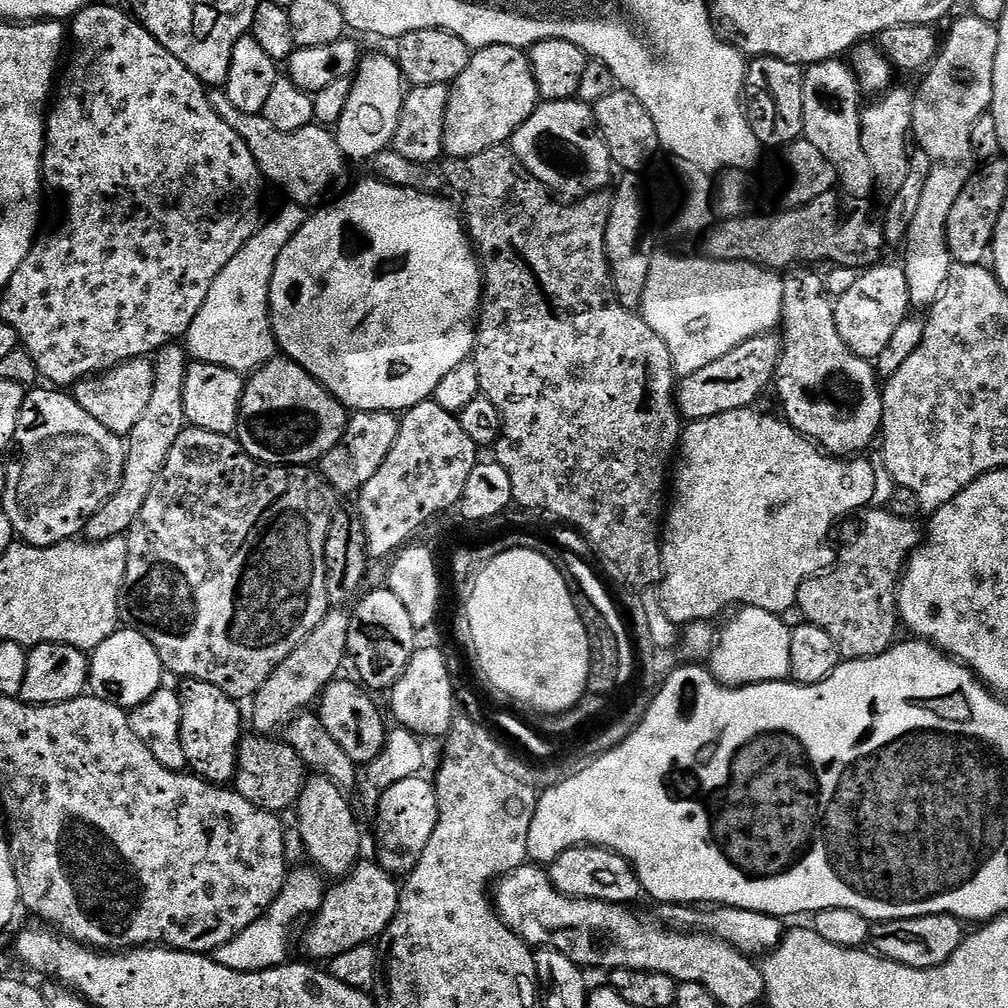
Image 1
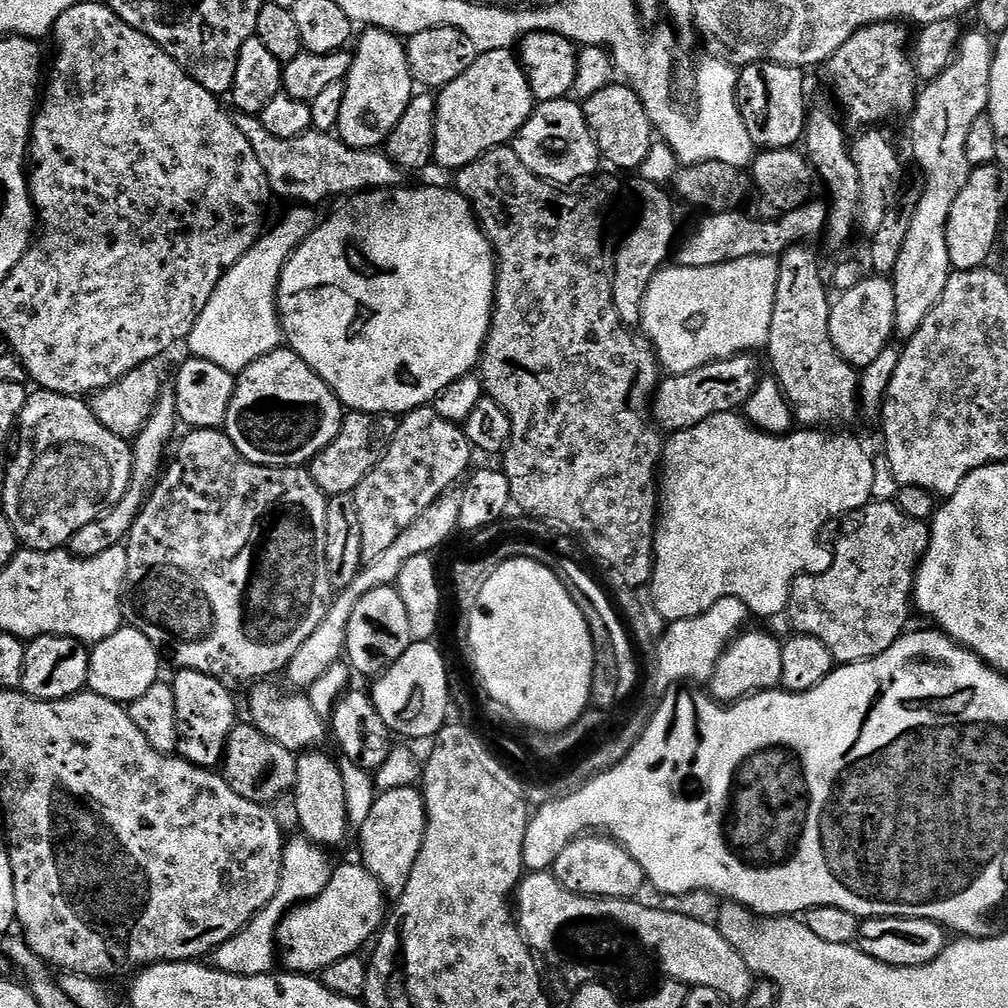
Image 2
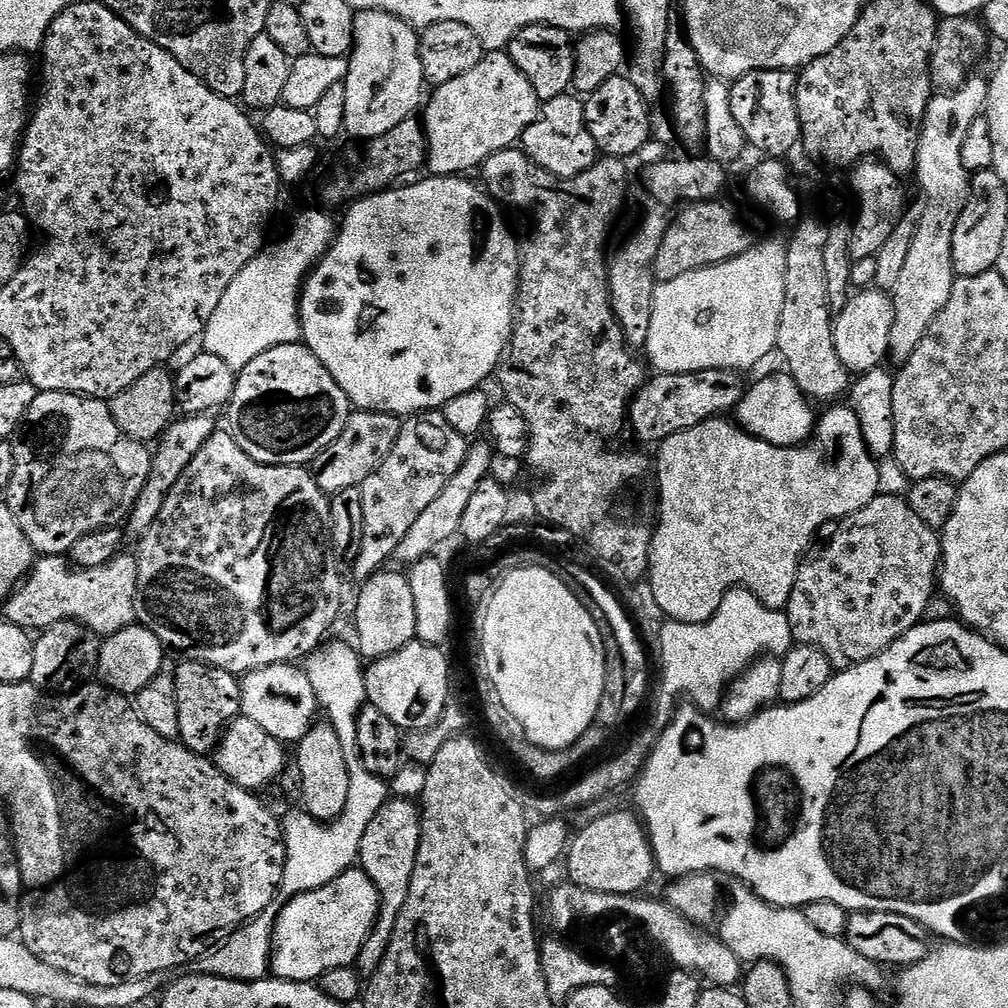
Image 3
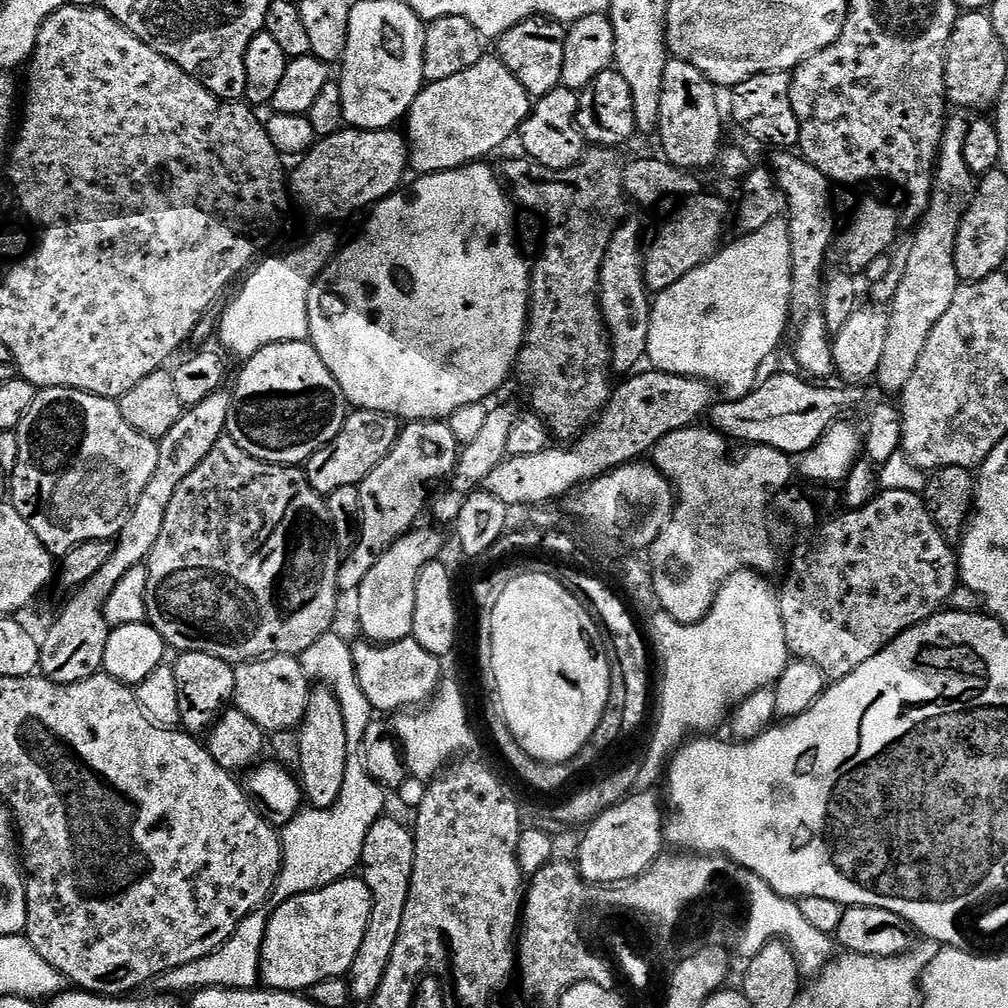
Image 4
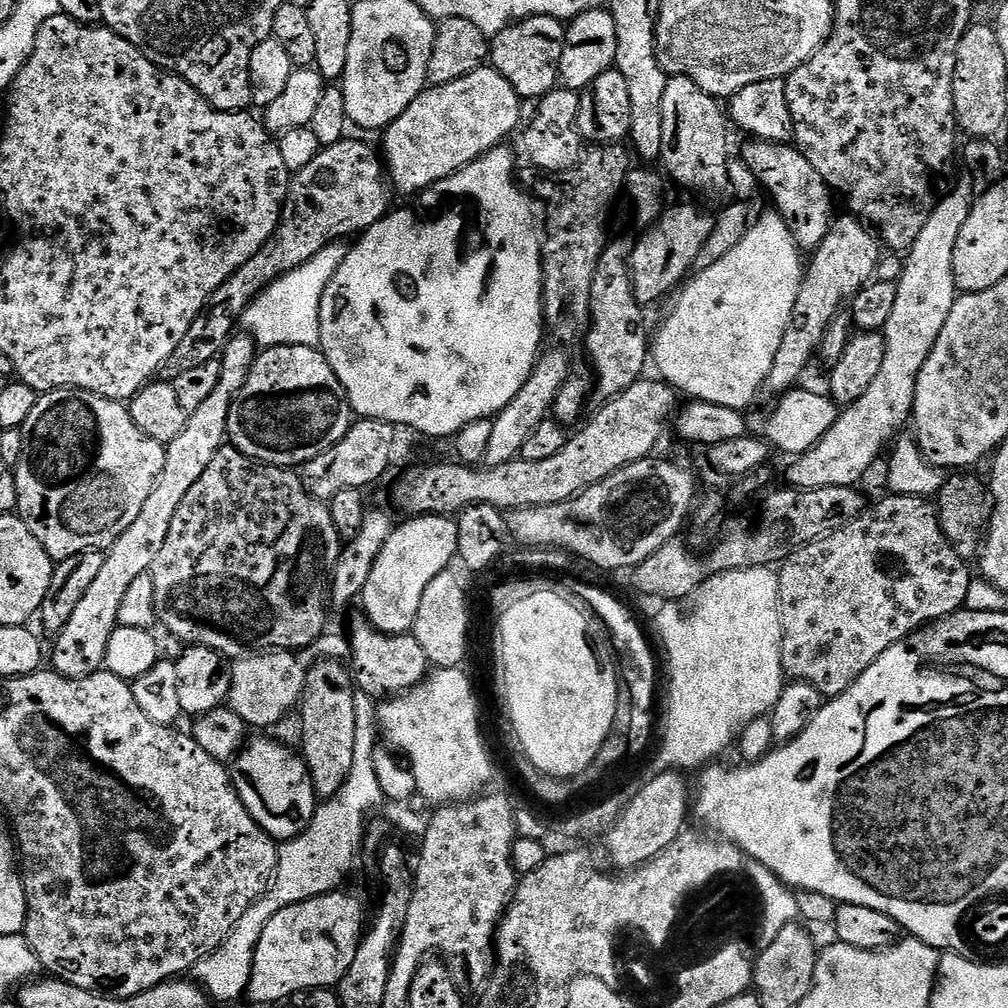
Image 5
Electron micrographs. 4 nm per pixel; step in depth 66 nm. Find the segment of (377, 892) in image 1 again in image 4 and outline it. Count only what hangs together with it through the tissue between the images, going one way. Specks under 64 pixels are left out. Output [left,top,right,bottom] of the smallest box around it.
[260,874,372,993]

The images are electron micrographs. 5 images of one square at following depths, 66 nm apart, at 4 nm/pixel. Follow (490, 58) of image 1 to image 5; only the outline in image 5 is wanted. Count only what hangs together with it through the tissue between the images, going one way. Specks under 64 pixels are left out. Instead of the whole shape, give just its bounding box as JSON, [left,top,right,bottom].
[382,66,522,194]

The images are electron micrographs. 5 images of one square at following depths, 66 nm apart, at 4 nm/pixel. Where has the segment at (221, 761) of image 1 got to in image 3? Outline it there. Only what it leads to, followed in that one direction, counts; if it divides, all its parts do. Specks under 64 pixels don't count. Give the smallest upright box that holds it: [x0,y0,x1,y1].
[174,660,241,756]

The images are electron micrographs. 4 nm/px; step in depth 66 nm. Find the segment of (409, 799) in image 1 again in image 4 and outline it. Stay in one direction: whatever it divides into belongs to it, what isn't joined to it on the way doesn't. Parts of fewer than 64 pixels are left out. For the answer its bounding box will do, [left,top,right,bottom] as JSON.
[346,814,415,1001]

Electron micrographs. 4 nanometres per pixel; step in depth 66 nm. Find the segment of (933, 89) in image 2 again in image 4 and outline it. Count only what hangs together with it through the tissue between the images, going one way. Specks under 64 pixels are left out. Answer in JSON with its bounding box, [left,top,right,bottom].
[874,116,978,392]

